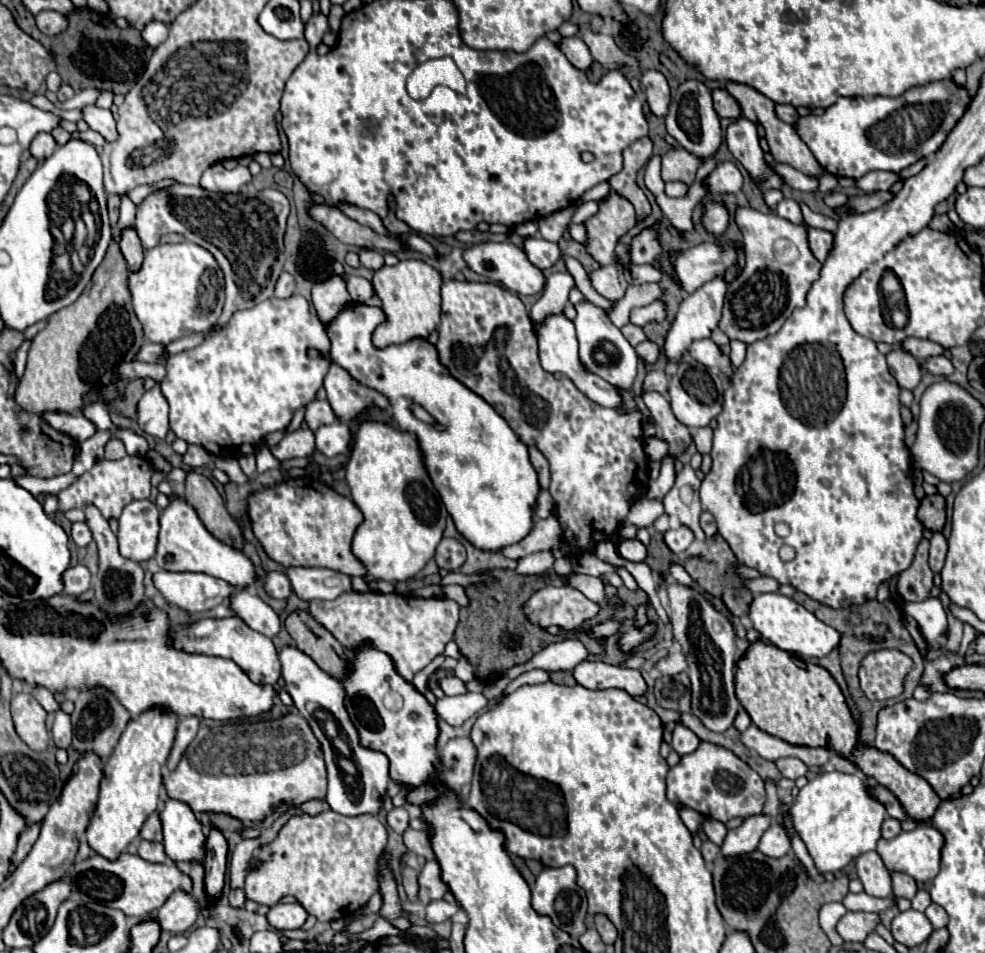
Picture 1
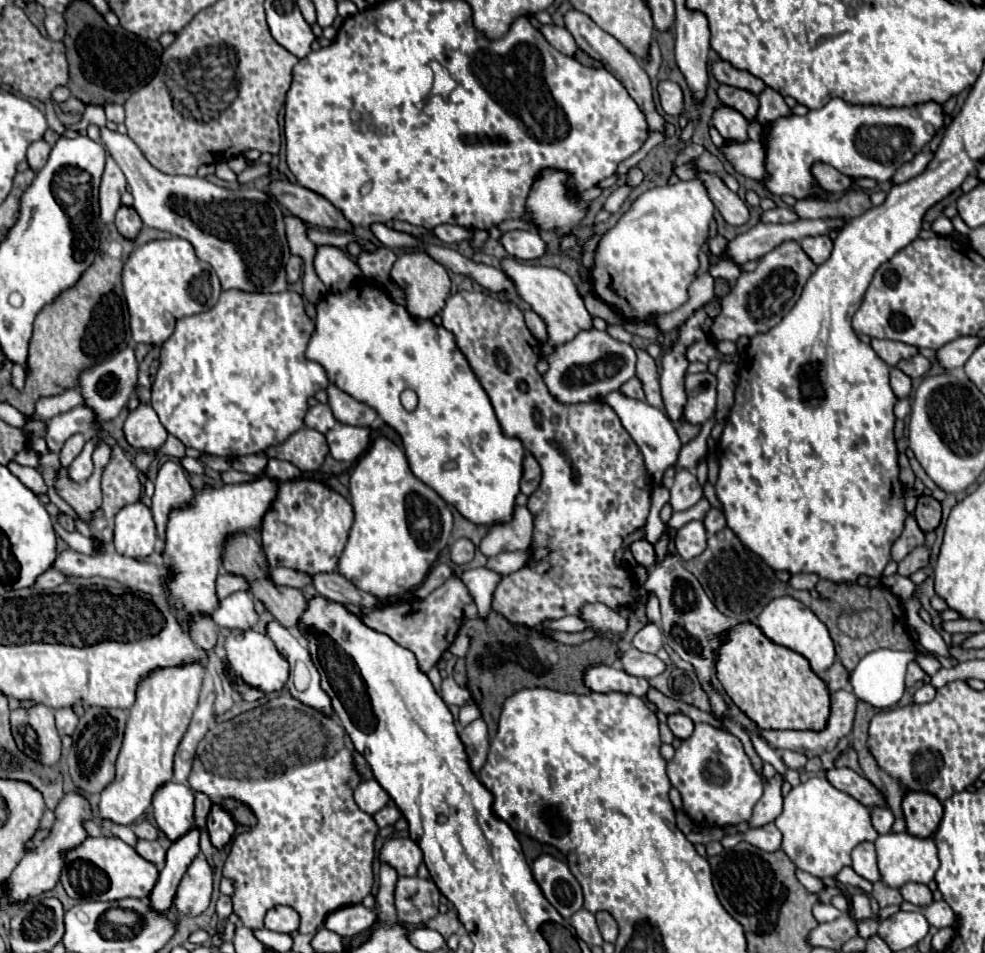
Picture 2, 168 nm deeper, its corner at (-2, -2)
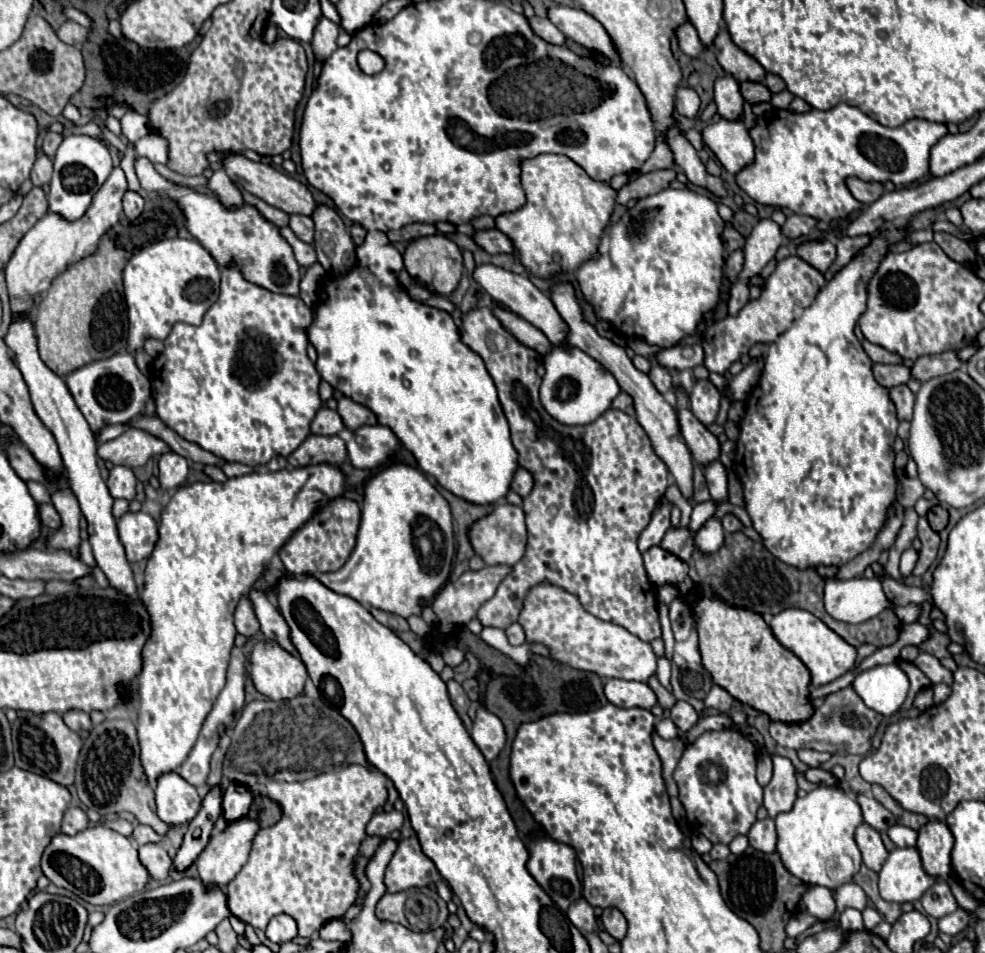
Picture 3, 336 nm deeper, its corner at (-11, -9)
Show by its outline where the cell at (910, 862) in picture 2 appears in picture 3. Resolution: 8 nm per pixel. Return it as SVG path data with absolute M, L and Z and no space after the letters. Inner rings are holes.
M894 848L878 872L880 896L888 902L914 902L936 882L924 872L916 848Z

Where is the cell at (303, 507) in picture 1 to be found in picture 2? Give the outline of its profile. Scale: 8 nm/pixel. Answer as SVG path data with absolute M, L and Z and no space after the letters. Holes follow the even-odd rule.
M311 479L277 485L277 495L261 521L263 553L271 567L289 567L301 573L335 571L353 525L353 507L337 491Z

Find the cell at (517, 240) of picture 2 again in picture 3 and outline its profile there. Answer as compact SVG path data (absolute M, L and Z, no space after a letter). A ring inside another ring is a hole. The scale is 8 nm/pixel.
M490 228L490 230L476 230L472 234L472 240L476 242L478 248L484 248L484 252L488 254L512 254L514 248L512 248L512 242L496 228Z

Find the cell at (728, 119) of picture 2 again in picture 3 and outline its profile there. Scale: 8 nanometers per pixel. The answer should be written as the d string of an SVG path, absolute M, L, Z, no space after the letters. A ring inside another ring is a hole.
M732 74L718 76L714 82L714 102L722 118L734 120L742 114L744 98L740 94L740 82Z

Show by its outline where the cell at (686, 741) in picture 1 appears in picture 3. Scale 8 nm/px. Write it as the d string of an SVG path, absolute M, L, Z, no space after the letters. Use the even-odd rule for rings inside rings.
M678 700L672 708L670 708L670 718L674 720L674 724L678 726L680 732L688 732L696 722L698 722L698 714L696 710L688 704Z

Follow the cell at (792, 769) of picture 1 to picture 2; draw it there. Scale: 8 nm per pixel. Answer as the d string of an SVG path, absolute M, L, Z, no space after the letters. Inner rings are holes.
M781 751L781 759L787 765L787 769L795 769L795 771L803 769L807 763L807 757L801 753L795 753L795 751Z

